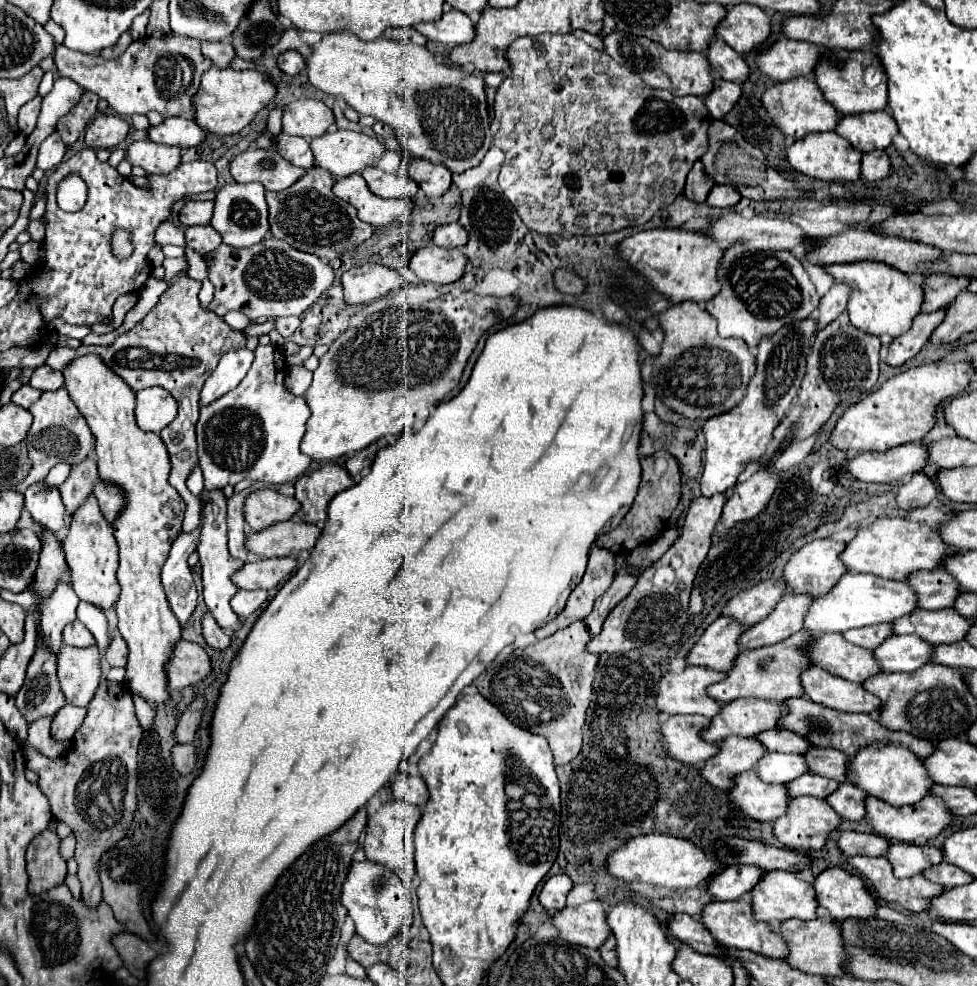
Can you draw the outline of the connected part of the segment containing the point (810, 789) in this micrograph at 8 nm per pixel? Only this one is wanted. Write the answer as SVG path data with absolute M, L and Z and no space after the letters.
M805 772L803 776L795 778L793 782L787 782L787 792L789 796L815 796L815 798L825 798L829 796L831 792L837 790L839 782L831 780L831 778L823 778L823 776L817 776L817 774L809 774Z

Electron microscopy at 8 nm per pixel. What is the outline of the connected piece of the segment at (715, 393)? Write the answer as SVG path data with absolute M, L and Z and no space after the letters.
M681 302L673 304L667 310L657 314L657 322L663 330L663 342L659 356L647 356L643 360L643 368L649 368L647 384L655 390L655 396L671 410L687 416L687 418L711 418L723 414L737 406L747 390L749 378L755 374L755 356L747 348L741 338L719 338L717 320L699 308L697 302Z

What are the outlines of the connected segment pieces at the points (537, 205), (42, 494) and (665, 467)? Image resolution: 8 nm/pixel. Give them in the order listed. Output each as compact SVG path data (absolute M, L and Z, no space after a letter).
M539 34L539 36L523 36L515 40L507 52L505 60L509 62L509 70L505 72L503 82L497 88L493 112L499 120L499 130L495 134L495 144L505 152L505 164L499 174L499 186L507 200L515 206L523 224L539 234L561 234L561 236L579 236L579 234L607 234L617 232L629 226L643 226L647 220L653 218L655 212L669 206L677 194L683 192L685 178L695 160L699 160L707 150L707 126L711 116L705 108L703 114L703 100L699 96L673 96L667 90L647 88L643 80L627 70L625 66L617 64L605 52L599 52L585 44L583 40L575 38L573 34Z
M43 480L25 490L25 508L29 510L33 522L51 532L57 532L65 526L65 508L59 488L47 488Z
M657 452L657 454L641 458L641 468L643 468L641 484L639 484L639 492L637 492L637 498L635 498L631 510L625 514L625 518L619 522L619 526L615 530L597 538L599 546L603 546L615 554L629 552L635 546L659 536L665 530L671 514L675 512L679 496L681 496L679 466L667 452Z

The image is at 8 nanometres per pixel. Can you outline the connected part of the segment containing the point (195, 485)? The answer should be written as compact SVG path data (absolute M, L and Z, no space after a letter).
M195 466L195 468L191 470L191 476L187 478L187 488L189 488L191 494L195 494L195 496L199 496L199 492L203 490L203 474L201 474L201 468L199 468L199 466Z

